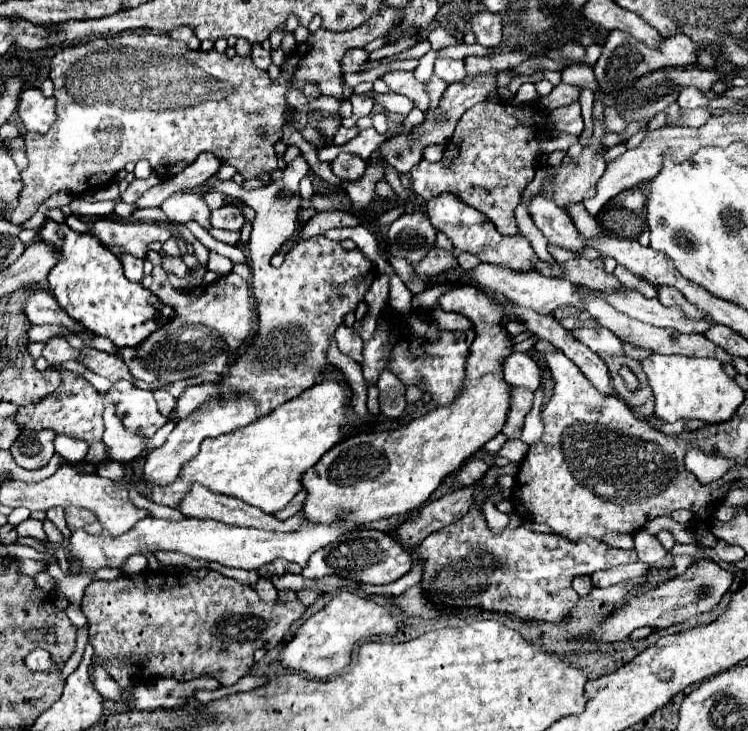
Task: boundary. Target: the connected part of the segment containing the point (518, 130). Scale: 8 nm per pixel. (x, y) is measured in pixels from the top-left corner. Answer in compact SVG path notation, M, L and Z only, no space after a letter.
M482 101L460 117L452 141L446 143L444 157L438 163L428 163L426 159L420 161L420 165L412 167L412 187L414 193L422 199L436 197L440 193L452 193L472 205L474 209L484 213L498 229L500 235L506 237L520 237L520 229L514 219L514 205L520 201L520 191L534 179L534 161L540 155L540 131L548 129L550 115L544 109L538 109L536 105L512 105L506 101Z

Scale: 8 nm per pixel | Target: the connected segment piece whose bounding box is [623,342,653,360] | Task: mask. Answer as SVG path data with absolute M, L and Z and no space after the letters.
M623 342L623 347L626 356L633 360L642 360L653 354L649 349L638 349L637 347L634 347L634 345L630 345L630 343Z

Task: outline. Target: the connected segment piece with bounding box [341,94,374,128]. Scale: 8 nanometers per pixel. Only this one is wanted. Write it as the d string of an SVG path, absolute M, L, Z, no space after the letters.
M354 94L350 98L350 101L353 114L350 118L341 121L342 126L346 128L352 128L359 118L369 116L374 105L370 96L366 94Z

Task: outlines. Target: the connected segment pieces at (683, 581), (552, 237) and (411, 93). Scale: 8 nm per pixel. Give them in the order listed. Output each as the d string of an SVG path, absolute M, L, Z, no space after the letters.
M702 559L698 563L692 563L684 575L674 577L672 581L660 585L658 589L652 589L652 591L628 601L602 627L594 629L592 637L600 639L600 641L616 641L616 639L628 637L634 629L644 627L644 625L654 627L654 629L666 629L666 627L678 625L690 617L712 611L720 603L722 595L728 591L730 583L732 583L732 573L720 569L714 561Z
M534 195L528 201L528 213L534 225L544 233L544 237L550 243L564 249L572 249L572 251L584 249L584 245L580 245L578 229L574 227L572 219L552 199L544 195Z
M388 71L382 75L390 93L400 93L408 97L416 109L426 111L430 107L430 95L426 91L428 83L420 83L414 71Z

